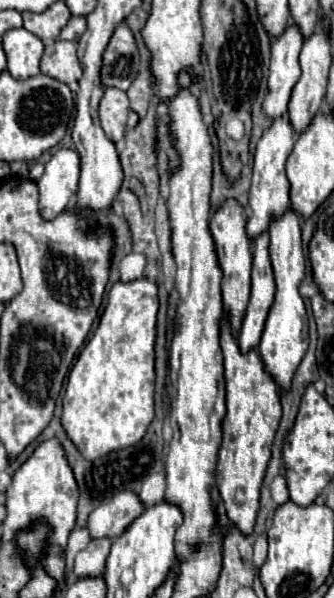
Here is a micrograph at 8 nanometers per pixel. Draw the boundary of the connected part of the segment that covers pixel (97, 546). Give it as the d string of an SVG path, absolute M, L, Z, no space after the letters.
M108 537L92 539L88 543L88 547L82 549L76 555L74 575L76 577L96 577L96 575L102 575L104 567L106 567L108 553L110 553L110 539Z

